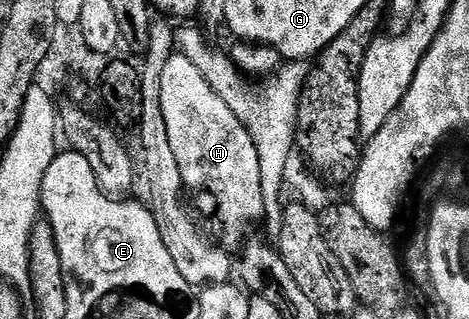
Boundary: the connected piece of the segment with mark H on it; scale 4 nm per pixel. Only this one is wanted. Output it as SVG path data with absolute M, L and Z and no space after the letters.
M175 55L164 63L164 75L160 75L160 111L164 111L168 143L172 143L183 186L190 190L203 185L214 193L222 221L230 229L242 229L260 220L266 213L268 197L260 183L260 159L250 133L232 115L228 103L212 91L208 79L184 56Z

